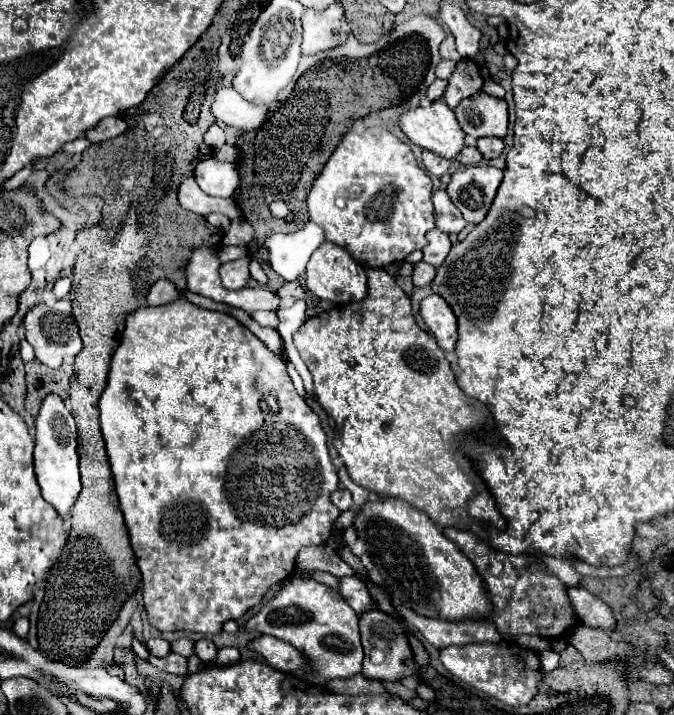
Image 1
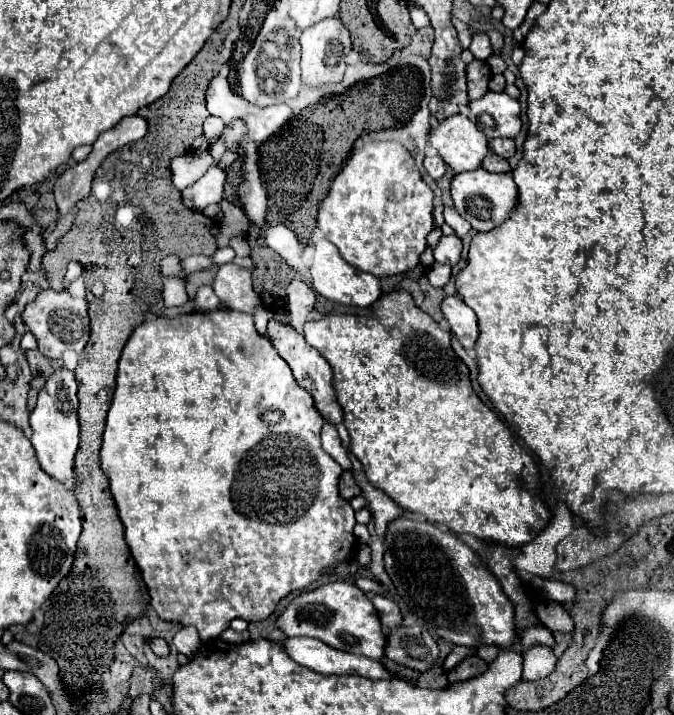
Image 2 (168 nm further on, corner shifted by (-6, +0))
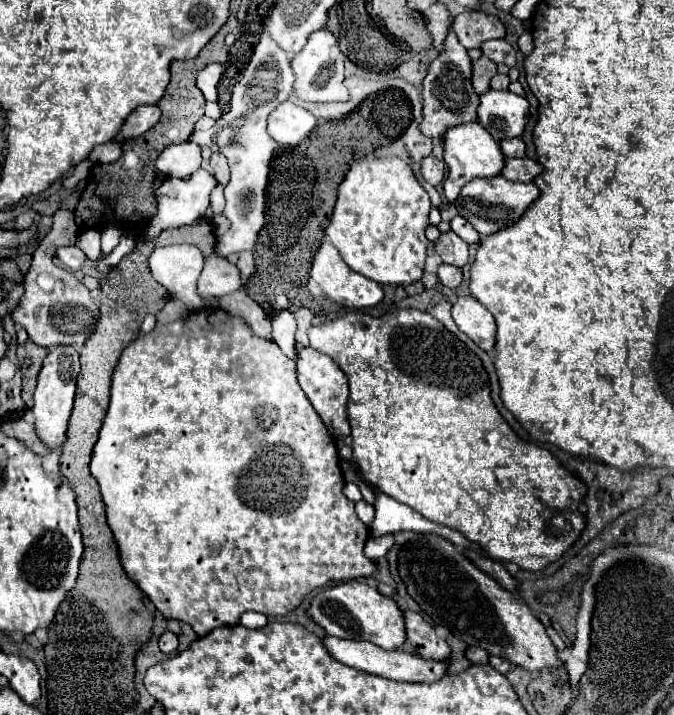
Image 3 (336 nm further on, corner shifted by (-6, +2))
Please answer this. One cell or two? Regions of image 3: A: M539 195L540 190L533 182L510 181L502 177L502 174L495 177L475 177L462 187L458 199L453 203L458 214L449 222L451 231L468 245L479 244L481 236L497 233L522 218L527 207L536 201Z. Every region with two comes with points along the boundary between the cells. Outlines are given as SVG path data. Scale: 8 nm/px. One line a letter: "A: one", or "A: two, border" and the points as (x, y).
A: two, border (458, 214), (469, 224), (480, 236)

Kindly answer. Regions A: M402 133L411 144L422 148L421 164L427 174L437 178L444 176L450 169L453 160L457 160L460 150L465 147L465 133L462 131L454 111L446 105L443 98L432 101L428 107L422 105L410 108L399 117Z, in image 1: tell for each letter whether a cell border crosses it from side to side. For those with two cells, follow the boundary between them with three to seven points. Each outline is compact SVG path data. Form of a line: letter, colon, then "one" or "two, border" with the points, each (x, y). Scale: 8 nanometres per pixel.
A: two, border (423, 150), (431, 150), (435, 154), (452, 160)

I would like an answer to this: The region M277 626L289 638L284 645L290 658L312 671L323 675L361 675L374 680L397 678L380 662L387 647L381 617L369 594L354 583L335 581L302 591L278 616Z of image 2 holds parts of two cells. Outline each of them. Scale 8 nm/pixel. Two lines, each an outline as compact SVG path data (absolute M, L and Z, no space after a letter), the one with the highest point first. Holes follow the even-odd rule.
M345 580L302 591L278 616L277 626L288 638L314 637L330 647L355 655L364 655L369 659L380 660L385 656L385 629L376 607L369 599L369 594Z
M289 637L284 645L291 659L323 675L361 675L374 680L397 678L380 660L335 649L314 637Z

